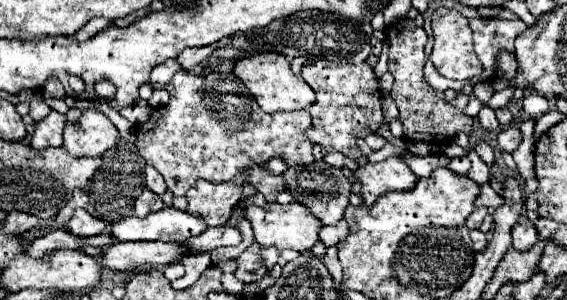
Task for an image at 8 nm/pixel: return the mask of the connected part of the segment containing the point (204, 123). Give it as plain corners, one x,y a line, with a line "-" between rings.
180,70
166,90
170,102
154,108
150,118
136,126
136,146
138,154
164,176
174,196
186,196
198,180
228,182
248,166
264,166
270,158
280,158
288,166
314,162
312,144
304,136
310,114
266,114
234,72
194,76

